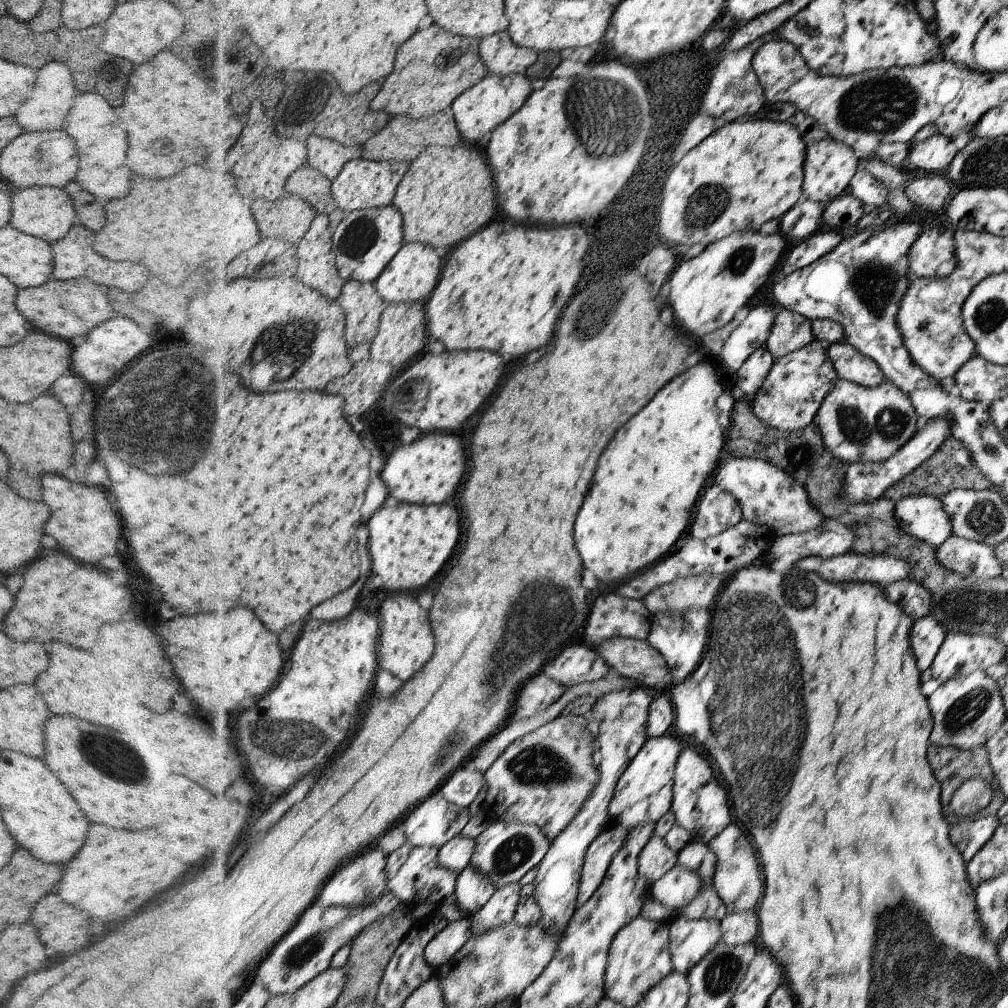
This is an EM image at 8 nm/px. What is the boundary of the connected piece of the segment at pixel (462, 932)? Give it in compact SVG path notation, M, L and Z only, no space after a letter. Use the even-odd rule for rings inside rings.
M470 917L451 922L427 948L428 962L434 970L444 966L464 948L473 935Z

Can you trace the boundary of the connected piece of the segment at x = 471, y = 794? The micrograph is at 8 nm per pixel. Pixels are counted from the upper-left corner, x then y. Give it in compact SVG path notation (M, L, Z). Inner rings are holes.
M462 767L456 776L452 776L444 788L440 790L449 801L458 803L464 808L468 808L469 804L476 798L480 788L485 783L484 775L473 767Z

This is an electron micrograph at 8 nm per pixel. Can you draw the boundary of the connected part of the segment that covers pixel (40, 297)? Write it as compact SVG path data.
M92 279L48 281L39 287L19 289L15 305L28 321L30 329L42 331L71 342L76 336L86 336L93 328L114 317L108 300L106 285L96 284Z

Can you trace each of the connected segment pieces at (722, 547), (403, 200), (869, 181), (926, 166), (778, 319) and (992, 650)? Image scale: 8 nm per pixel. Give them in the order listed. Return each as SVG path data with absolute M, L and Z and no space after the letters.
M744 520L706 540L691 537L676 548L676 552L672 552L672 556L666 556L664 560L660 560L660 564L654 564L652 568L644 570L640 576L634 576L618 592L626 598L642 600L651 590L677 578L696 576L702 573L714 573L715 575L724 573L733 576L739 569L752 565L752 562L760 554L766 553L775 538L775 532L767 526L762 527Z
M460 145L443 147L429 146L413 163L411 170L400 183L395 198L395 205L403 212L405 218L406 243L421 242L440 248L462 244L470 238L480 226L486 226L488 220L494 216L494 183L492 172L484 162L482 154L474 148Z
M864 168L851 180L850 192L870 208L881 207L889 201L889 188Z
M936 132L926 140L910 144L910 152L904 159L904 166L906 170L924 170L924 172L944 174L957 152L958 148L953 139Z
M786 309L775 316L774 329L767 340L766 348L775 359L779 359L812 341L816 341L816 338L811 327L811 320Z
M960 631L946 632L946 638L929 666L932 677L922 685L922 694L930 696L942 683L955 676L968 676L975 670L986 670L988 667L1002 663L1006 650L1007 645L996 640L992 635L971 635Z

